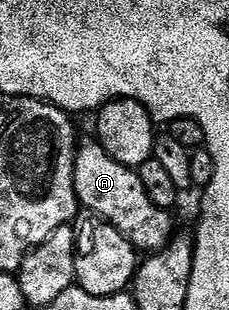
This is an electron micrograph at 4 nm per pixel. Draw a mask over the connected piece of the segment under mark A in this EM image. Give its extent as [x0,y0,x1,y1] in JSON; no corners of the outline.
[74,138,176,253]

